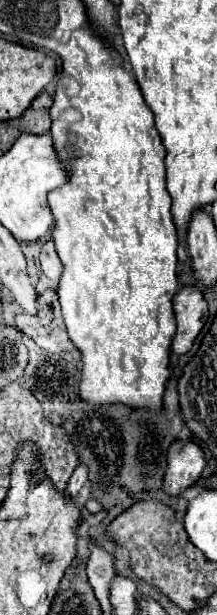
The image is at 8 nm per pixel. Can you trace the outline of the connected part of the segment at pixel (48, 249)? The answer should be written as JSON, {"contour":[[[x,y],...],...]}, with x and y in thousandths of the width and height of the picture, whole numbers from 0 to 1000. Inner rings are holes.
{"contour":[[[212,390],[212,393],[194,397],[184,429],[194,429],[203,446],[212,446],[230,455],[267,455],[267,449],[276,449],[276,442],[286,442],[286,433],[276,433],[276,423],[267,423],[267,413],[258,413],[258,403],[249,403],[249,390]]]}

